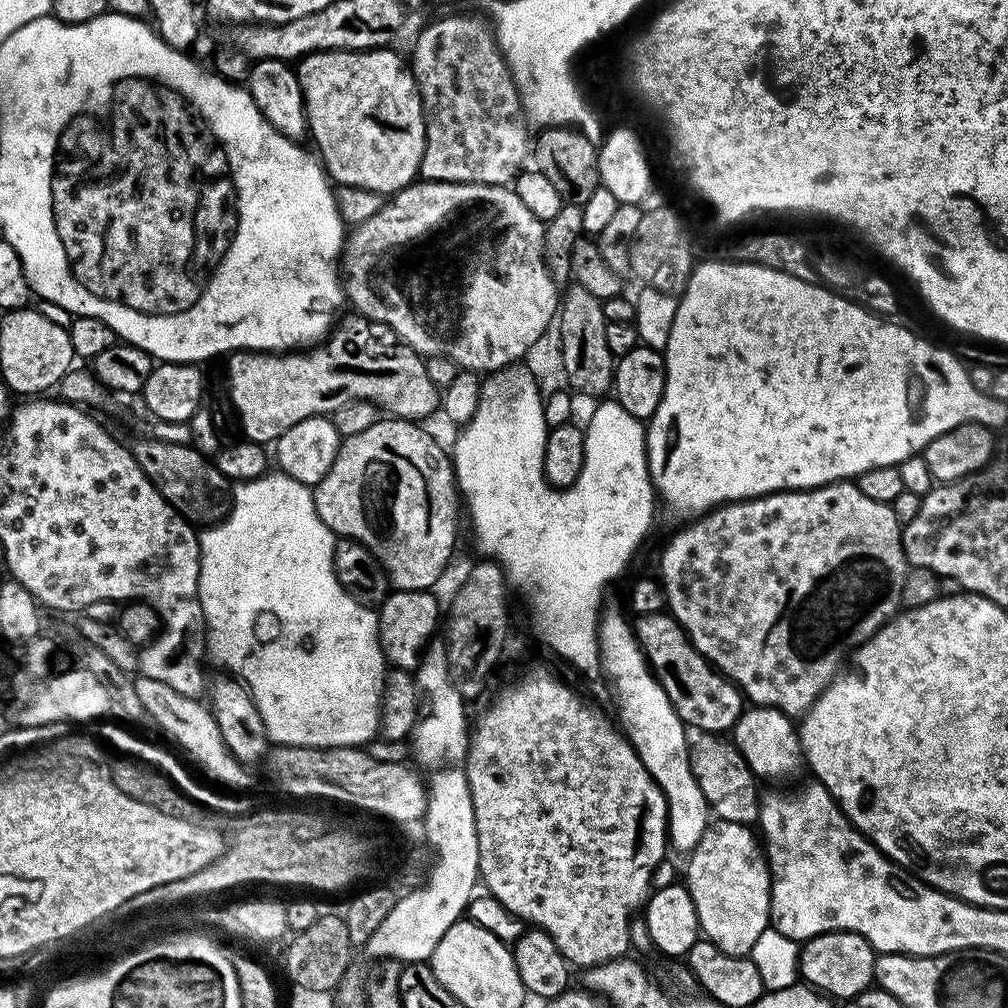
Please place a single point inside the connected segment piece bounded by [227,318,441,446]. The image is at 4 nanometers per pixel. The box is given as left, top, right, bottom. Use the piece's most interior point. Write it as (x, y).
(271, 392)

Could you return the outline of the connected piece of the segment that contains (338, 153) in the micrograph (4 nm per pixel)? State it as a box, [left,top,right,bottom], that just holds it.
[295,48,429,194]

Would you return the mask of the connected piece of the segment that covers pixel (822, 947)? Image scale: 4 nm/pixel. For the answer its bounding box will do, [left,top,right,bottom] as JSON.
[800,932,877,1002]

